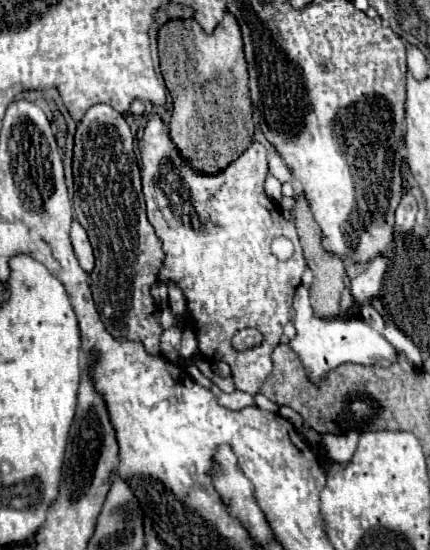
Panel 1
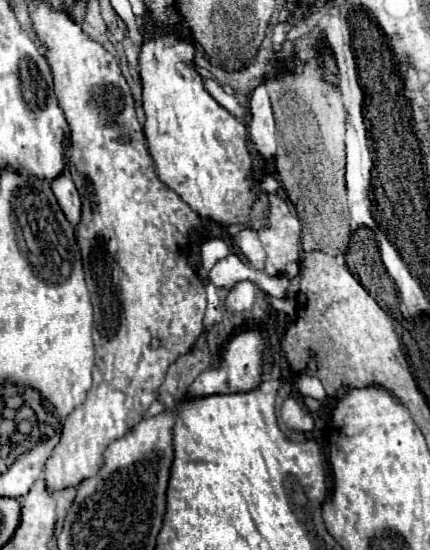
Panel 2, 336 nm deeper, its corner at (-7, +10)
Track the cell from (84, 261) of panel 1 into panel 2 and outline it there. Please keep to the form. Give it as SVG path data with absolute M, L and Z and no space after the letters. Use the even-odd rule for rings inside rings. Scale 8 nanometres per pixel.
M59 174L55 180L51 180L51 190L53 190L61 210L65 212L67 220L73 226L77 226L79 218L81 218L81 198L77 194L73 180L67 174Z

